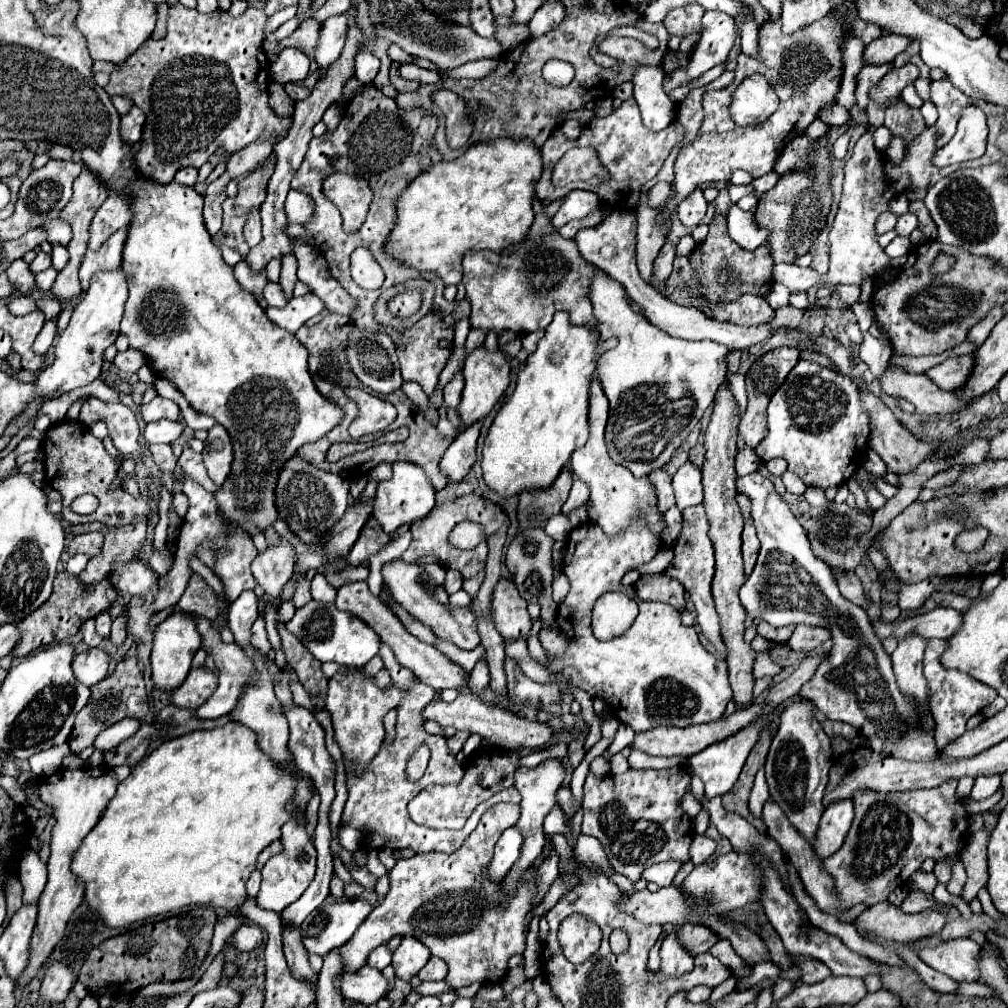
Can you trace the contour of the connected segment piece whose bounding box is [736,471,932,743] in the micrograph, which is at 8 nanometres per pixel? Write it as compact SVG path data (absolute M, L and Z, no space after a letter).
M754 471L738 477L736 487L752 499L752 519L762 543L756 567L738 591L746 615L752 619L760 617L772 627L800 623L824 627L832 635L828 657L818 665L814 677L802 685L798 695L810 699L828 719L856 727L864 739L876 737L884 743L898 743L910 727L922 729L932 715L900 691L890 655L876 637L866 611L840 595L832 567L812 553L804 527L776 493L770 479Z

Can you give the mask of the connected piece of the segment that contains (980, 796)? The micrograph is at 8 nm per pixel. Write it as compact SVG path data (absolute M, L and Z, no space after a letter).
M988 775L988 777L976 777L974 781L974 787L972 787L972 793L970 793L970 799L972 801L984 801L988 799L990 795L994 795L1000 787L1000 775Z

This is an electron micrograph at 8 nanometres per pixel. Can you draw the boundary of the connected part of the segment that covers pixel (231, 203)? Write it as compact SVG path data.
M272 153L262 167L252 171L246 179L238 183L238 195L226 197L224 201L224 225L216 237L216 245L228 245L236 249L244 259L248 255L248 243L244 241L242 227L248 219L248 213L262 203L266 197L266 183L272 177L276 167L276 155Z

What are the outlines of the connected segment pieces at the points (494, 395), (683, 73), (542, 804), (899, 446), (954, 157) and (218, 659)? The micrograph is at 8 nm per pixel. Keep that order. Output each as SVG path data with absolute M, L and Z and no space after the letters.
M478 345L476 349L472 349L466 357L466 363L464 363L464 393L462 393L462 401L458 405L458 413L462 417L462 423L464 427L468 427L472 421L480 421L484 419L492 407L496 405L496 401L500 399L500 395L506 391L506 387L510 385L510 361L506 357L506 353L502 349L486 349L484 345Z
M706 11L702 17L702 37L696 44L686 67L666 73L663 88L666 93L684 87L718 63L724 63L736 41L736 23L722 11Z
M546 759L542 765L538 765L534 769L528 769L528 767L518 769L514 787L522 795L522 803L520 803L522 811L520 811L520 819L518 819L516 827L520 829L520 833L524 837L524 843L522 843L518 861L514 863L514 867L508 871L508 875L504 877L502 885L500 885L500 889L506 891L508 895L516 893L518 885L522 883L524 871L528 871L532 867L532 863L542 855L542 849L544 849L544 843L546 843L546 835L544 835L542 823L544 823L544 817L550 813L550 809L556 805L556 791L560 789L560 785L564 781L564 775L566 775L566 769L564 769L564 765L558 759Z
M852 377L852 381L858 387L860 393L860 401L862 401L862 409L870 415L870 447L882 457L882 461L888 465L888 471L894 473L906 473L910 469L914 469L920 461L926 459L926 455L930 453L930 443L918 441L914 435L910 435L900 423L898 419L892 415L892 411L882 403L880 397L876 397L860 379Z
M968 107L960 115L956 134L950 139L950 143L946 143L934 153L932 163L936 167L946 167L982 157L986 149L986 135L988 127L984 113L978 107Z
M194 615L194 621L196 621L196 627L198 627L200 635L202 635L202 647L204 647L204 649L208 651L208 655L214 659L216 669L218 669L218 675L220 675L220 685L218 685L218 689L214 691L214 695L212 695L204 705L200 705L198 709L194 709L194 713L196 713L198 719L218 719L218 717L228 715L228 713L232 711L232 707L234 707L234 703L236 703L236 699L238 699L238 695L240 695L242 685L248 683L250 671L254 671L254 665L250 663L250 659L246 659L246 657L242 655L242 649L240 649L236 643L222 643L220 631L214 627L214 623L212 623L210 619L200 617L200 615Z

